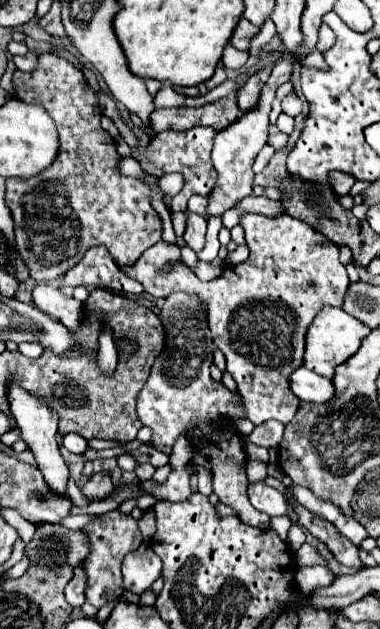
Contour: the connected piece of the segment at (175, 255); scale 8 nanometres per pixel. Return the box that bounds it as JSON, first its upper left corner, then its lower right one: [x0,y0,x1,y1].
[120,212,350,426]

